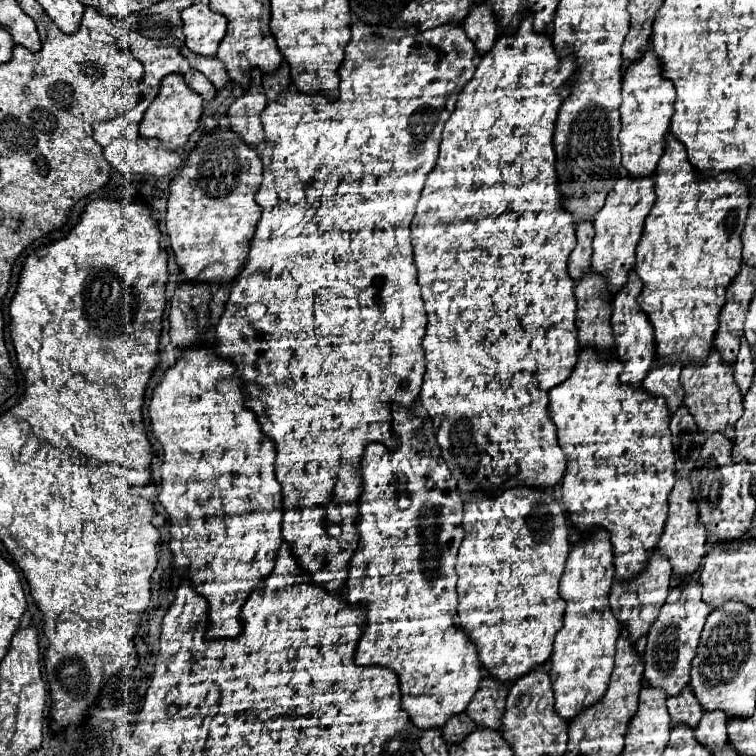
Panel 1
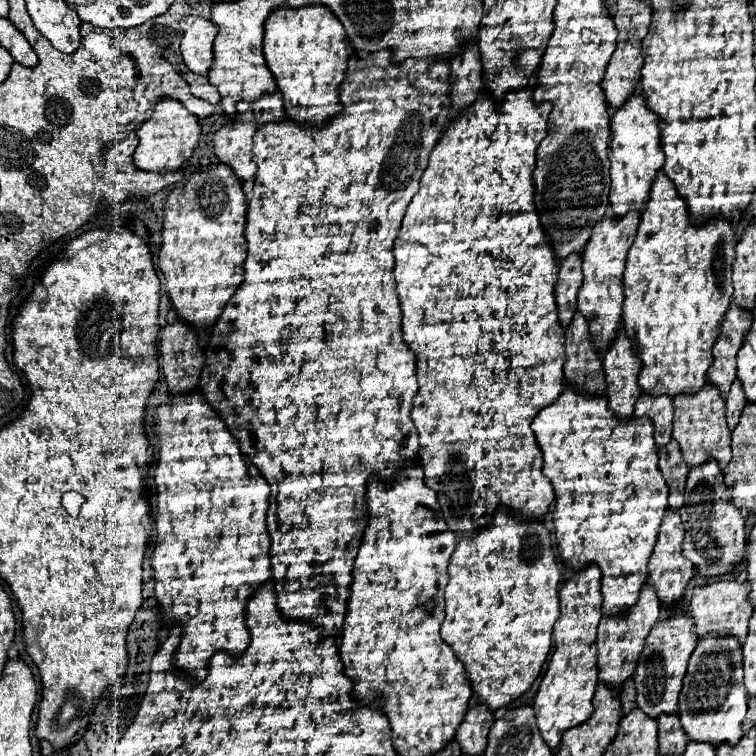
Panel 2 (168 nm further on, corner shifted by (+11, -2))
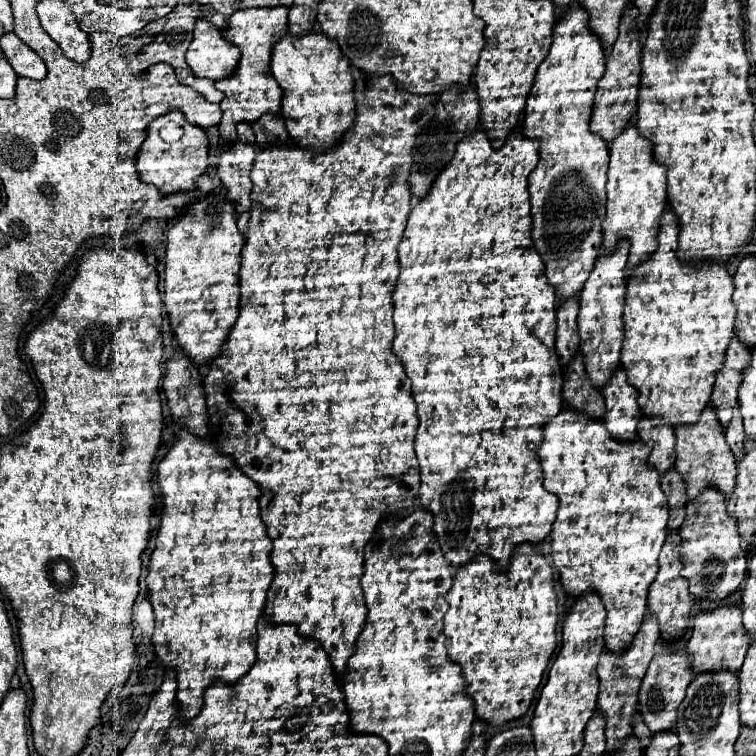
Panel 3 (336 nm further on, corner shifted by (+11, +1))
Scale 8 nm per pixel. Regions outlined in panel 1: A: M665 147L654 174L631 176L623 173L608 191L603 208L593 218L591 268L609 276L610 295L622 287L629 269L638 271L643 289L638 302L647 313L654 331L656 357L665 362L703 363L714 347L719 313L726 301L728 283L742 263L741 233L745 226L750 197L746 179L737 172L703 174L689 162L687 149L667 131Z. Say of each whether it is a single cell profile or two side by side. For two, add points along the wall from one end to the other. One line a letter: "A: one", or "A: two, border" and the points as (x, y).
A: two, border (654, 174), (655, 198), (644, 220), (635, 248), (633, 267)

